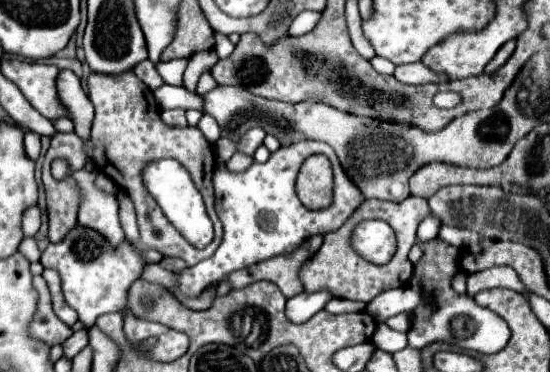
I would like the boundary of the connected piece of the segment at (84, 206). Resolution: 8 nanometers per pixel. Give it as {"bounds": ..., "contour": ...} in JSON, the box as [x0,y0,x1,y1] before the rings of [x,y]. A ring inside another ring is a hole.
{"bounds":[75,163,125,247],"contour":[[[91,163],[85,169],[75,173],[75,179],[83,189],[79,223],[81,227],[93,227],[93,231],[101,231],[101,235],[105,235],[105,239],[109,239],[109,243],[117,247],[117,243],[125,239],[117,217],[117,199],[115,195],[103,193],[93,185],[95,175],[97,171]]]}

